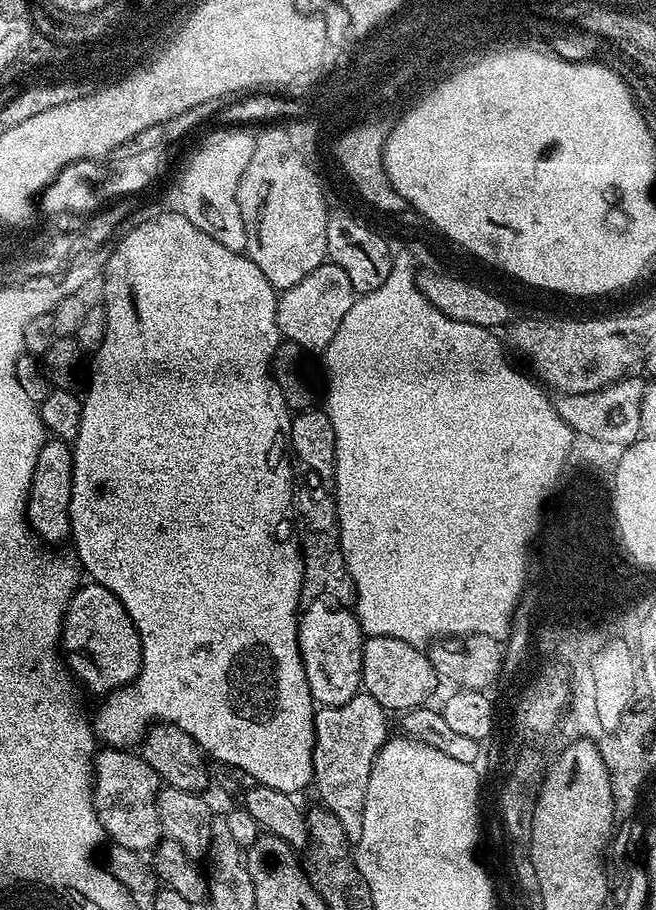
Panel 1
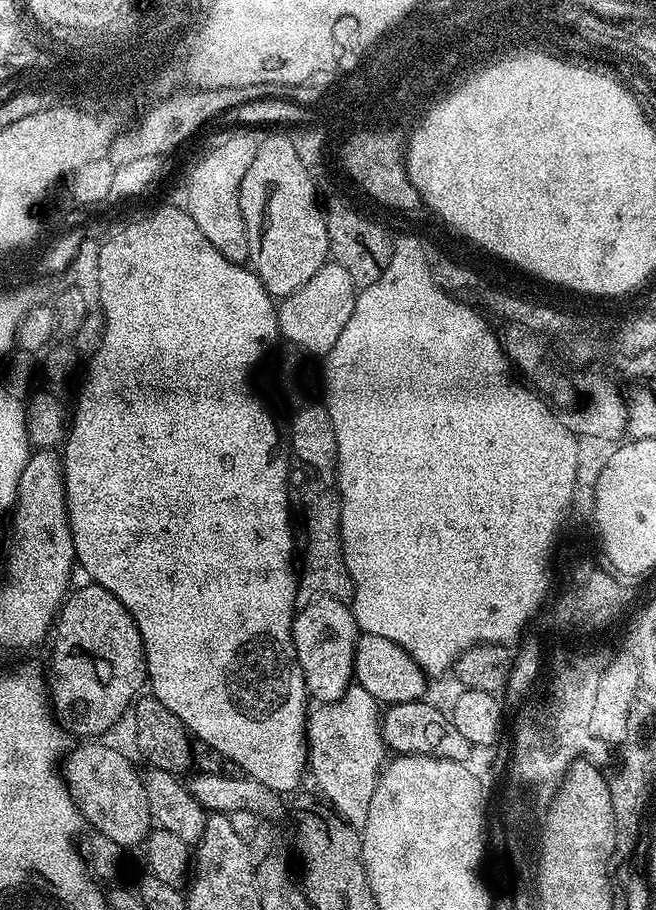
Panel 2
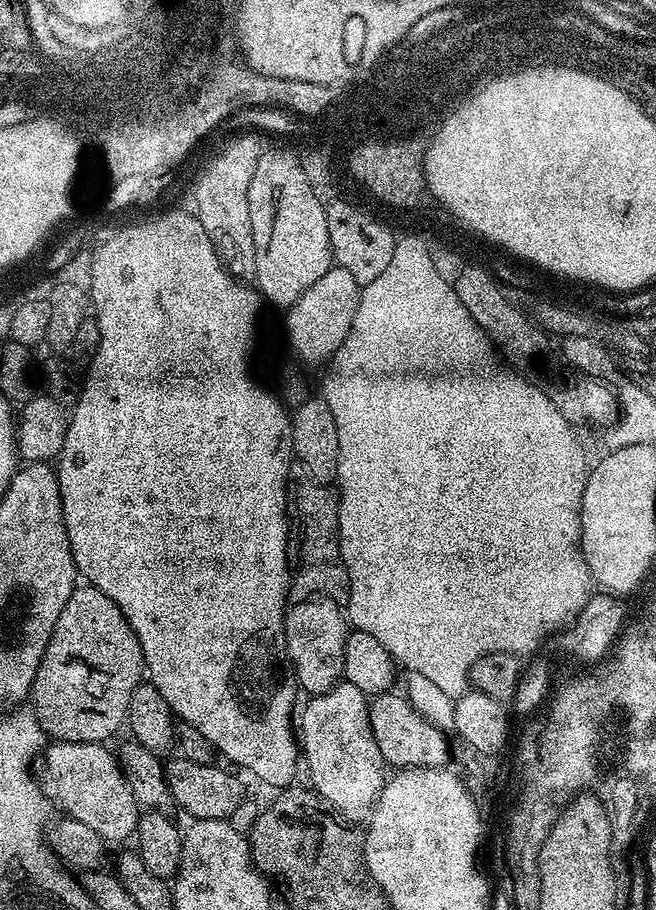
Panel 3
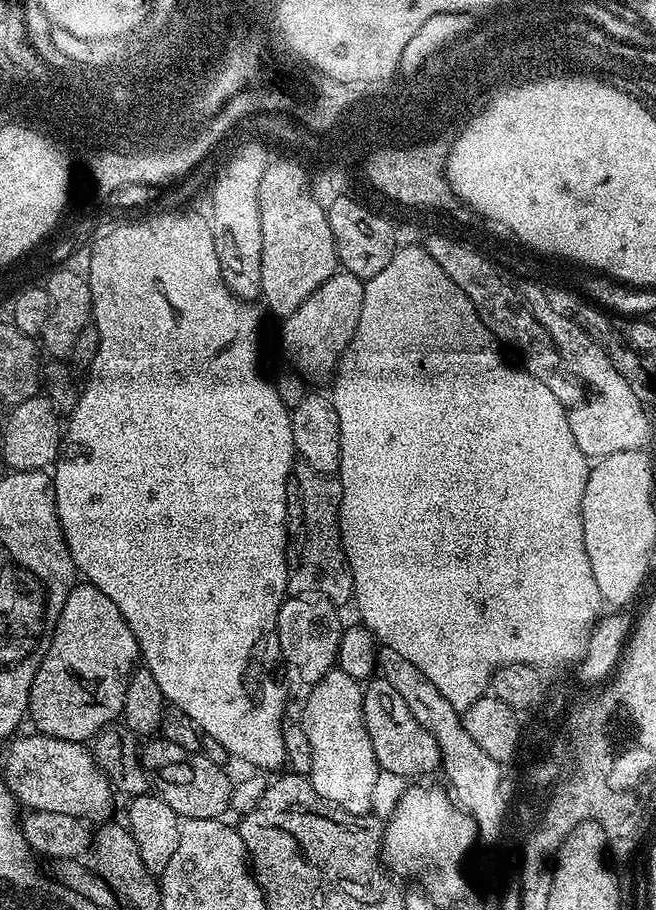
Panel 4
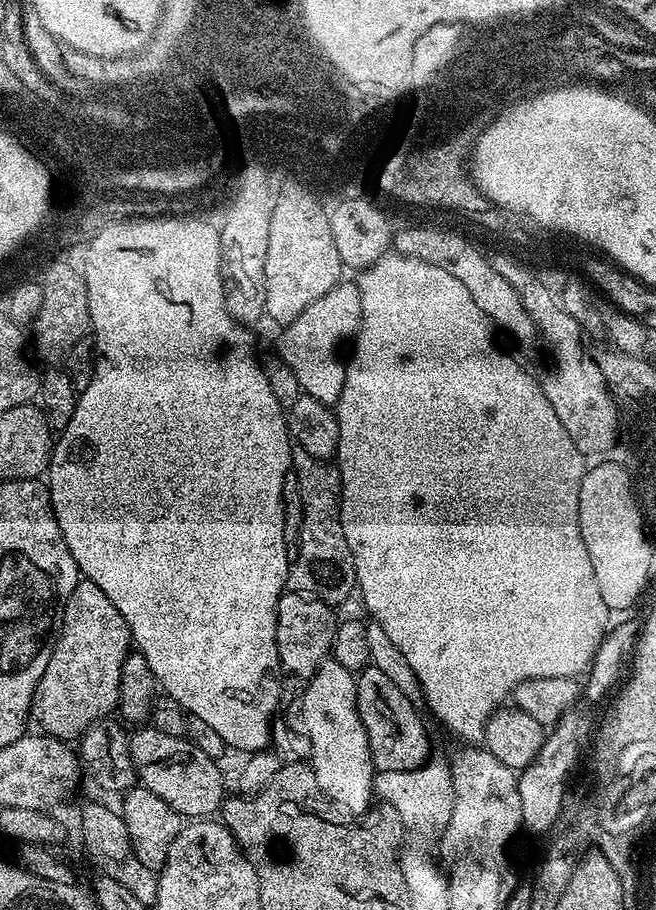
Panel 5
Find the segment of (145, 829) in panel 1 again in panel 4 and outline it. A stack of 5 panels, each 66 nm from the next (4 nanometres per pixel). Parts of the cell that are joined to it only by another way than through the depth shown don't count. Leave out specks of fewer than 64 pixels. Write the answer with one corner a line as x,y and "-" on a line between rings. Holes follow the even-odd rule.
17,735
4,752
2,783
12,791
17,801
31,811
58,811
74,815
83,822
107,821
111,817
108,815
112,812
114,789
112,781
101,768
97,768
91,751
84,744
31,735

